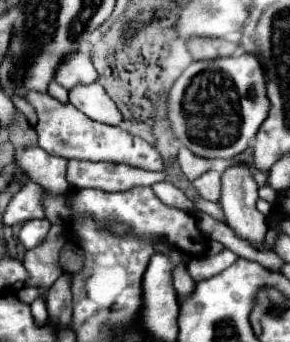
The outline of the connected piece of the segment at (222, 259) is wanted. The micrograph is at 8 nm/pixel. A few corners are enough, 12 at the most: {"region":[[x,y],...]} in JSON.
{"region":[[224,249],[218,255],[192,257],[188,273],[194,281],[210,279],[238,259]]}

